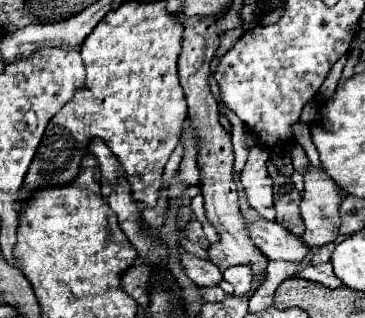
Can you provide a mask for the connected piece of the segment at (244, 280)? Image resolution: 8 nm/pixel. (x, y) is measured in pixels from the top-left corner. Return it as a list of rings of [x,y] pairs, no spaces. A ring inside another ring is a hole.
[[[236,264],[232,268],[224,270],[224,280],[234,286],[234,294],[240,296],[250,290],[252,282],[252,266],[250,264]]]

